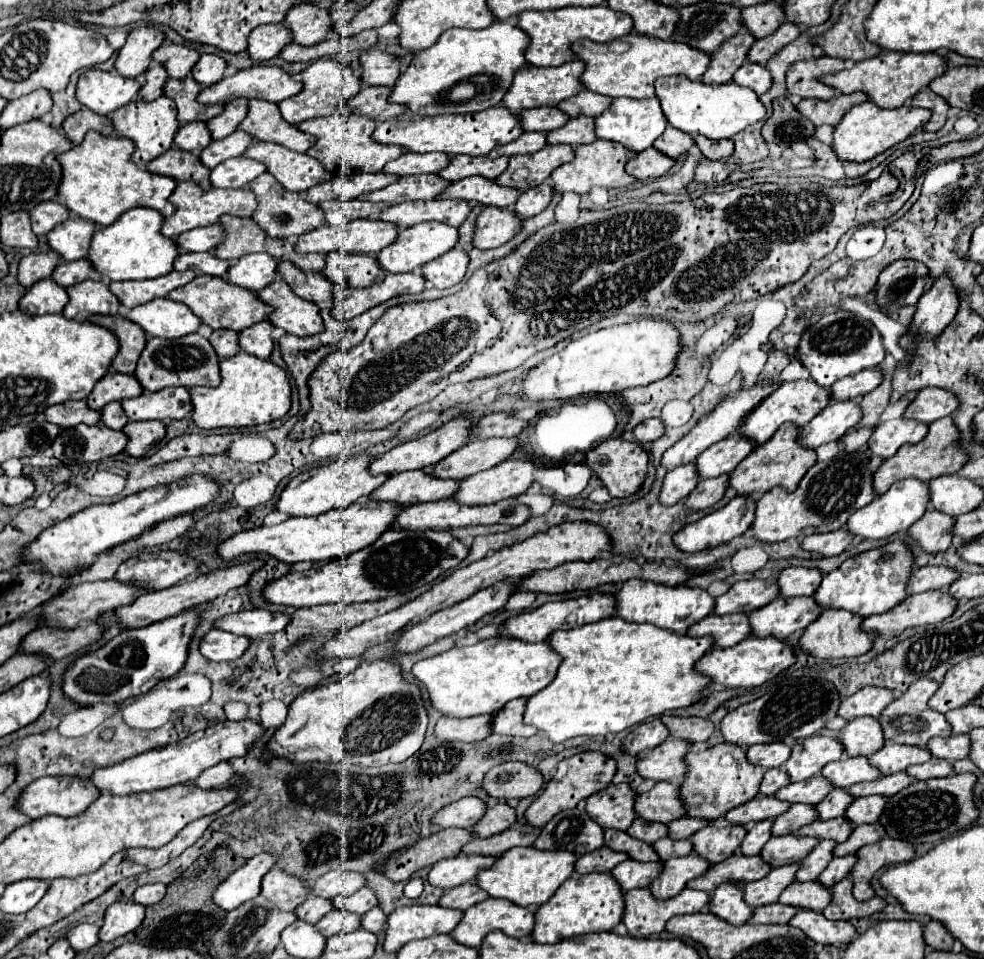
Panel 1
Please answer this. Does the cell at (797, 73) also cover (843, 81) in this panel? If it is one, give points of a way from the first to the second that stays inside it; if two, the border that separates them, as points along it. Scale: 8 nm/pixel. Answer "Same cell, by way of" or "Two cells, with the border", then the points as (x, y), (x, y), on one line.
Two cells, with the border (838, 94), (837, 90), (834, 90), (831, 86), (823, 85), (823, 82), (820, 82), (818, 79), (821, 75), (837, 74), (847, 65)

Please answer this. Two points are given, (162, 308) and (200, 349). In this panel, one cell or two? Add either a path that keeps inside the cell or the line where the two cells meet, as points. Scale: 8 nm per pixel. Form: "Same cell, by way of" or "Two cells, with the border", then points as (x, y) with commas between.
Two cells, with the border (147, 337), (160, 337), (175, 340), (178, 338), (183, 338), (188, 334), (196, 333)

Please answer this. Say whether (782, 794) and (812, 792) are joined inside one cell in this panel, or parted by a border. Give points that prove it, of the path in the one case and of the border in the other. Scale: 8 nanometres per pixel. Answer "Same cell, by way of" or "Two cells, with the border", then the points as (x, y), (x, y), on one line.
Same cell, by way of (805, 791)

